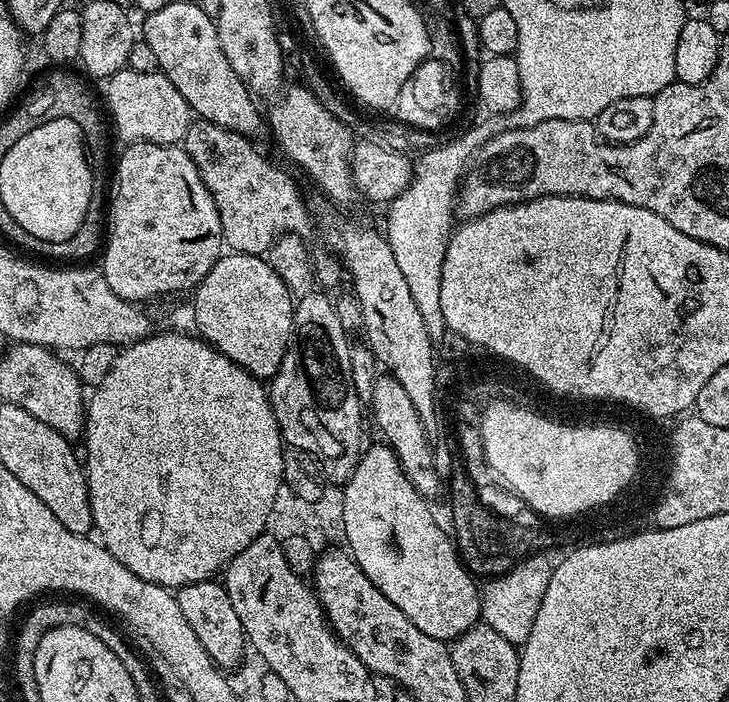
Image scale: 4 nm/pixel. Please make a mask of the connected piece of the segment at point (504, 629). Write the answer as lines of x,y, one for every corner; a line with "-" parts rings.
545,554
527,556
521,564
515,564
506,574
497,576
483,585
480,597
480,615
483,623
494,626
506,642
523,646
526,638
530,638
530,629
534,627
534,618
538,618
538,609
542,606
542,598
546,595
546,586
550,586
550,574
554,560

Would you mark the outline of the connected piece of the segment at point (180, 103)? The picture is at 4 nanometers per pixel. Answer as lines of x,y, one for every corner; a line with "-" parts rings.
123,68
109,76
108,112
112,115
112,124
124,142
143,142
145,144
174,144
183,141
186,130
194,122
194,113
182,94
175,89
170,78
157,70
142,74
133,68

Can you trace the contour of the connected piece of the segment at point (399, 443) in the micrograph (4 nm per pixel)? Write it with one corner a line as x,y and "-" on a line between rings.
377,375
373,384
373,400
370,411
376,418
376,424
380,427
383,443
394,450
398,462
402,466
405,474
410,478
410,482
425,498
432,498
432,495
440,488
440,476
436,473
436,468
432,465
432,444
428,441
428,436
424,433
425,421
421,420
414,405
410,402
410,397
402,388
400,382
396,381
392,375

